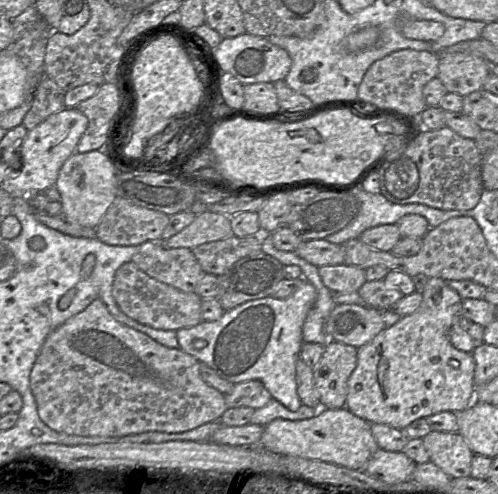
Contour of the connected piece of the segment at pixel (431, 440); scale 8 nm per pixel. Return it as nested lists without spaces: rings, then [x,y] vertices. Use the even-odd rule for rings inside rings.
[[[430,431],[422,440],[430,461],[450,478],[470,477],[474,453],[458,432]]]

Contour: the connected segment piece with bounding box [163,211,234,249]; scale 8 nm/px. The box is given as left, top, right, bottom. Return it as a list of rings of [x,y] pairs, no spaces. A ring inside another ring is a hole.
[[[206,211],[196,215],[196,218],[179,233],[163,241],[163,246],[193,249],[201,244],[233,235],[229,216]]]

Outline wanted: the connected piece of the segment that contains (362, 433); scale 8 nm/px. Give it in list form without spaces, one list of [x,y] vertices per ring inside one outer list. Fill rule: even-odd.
[[[346,407],[321,408],[315,417],[309,419],[274,419],[264,426],[258,446],[276,454],[319,460],[354,470],[362,469],[379,448],[371,424]]]

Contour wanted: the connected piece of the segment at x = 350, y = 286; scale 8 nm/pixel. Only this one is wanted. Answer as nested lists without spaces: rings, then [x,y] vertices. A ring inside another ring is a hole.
[[[346,264],[318,267],[318,273],[332,293],[358,292],[367,282],[364,269]]]

